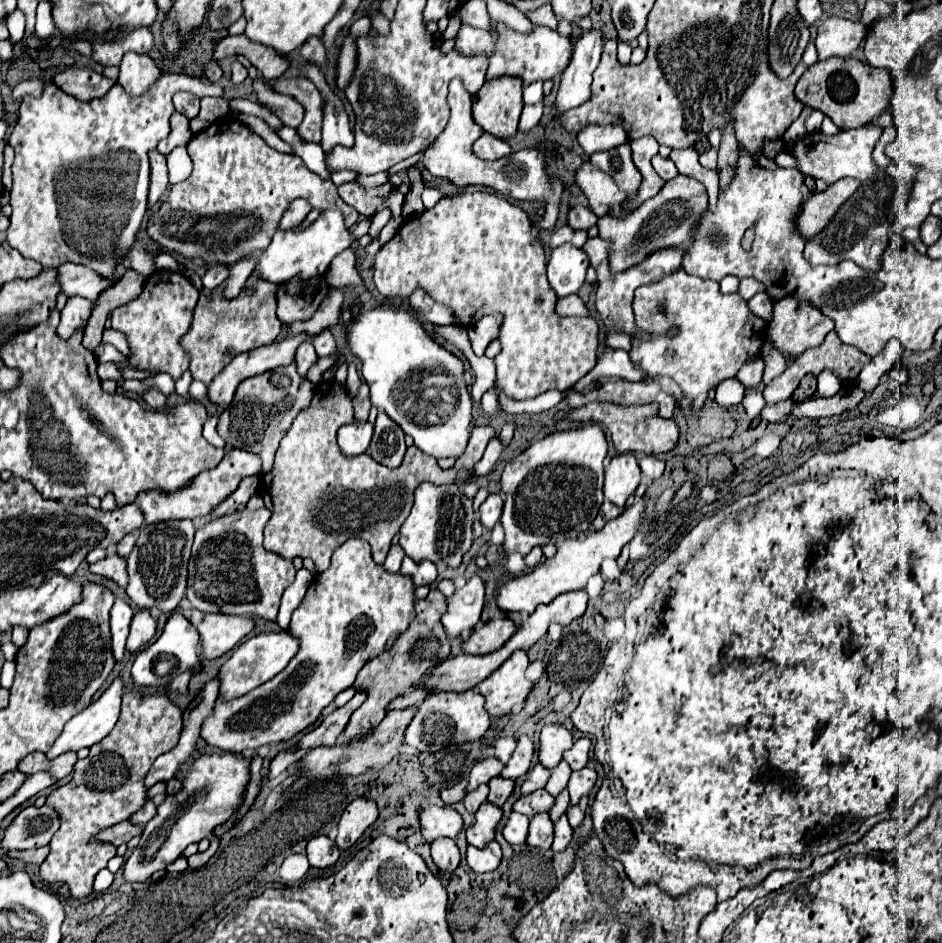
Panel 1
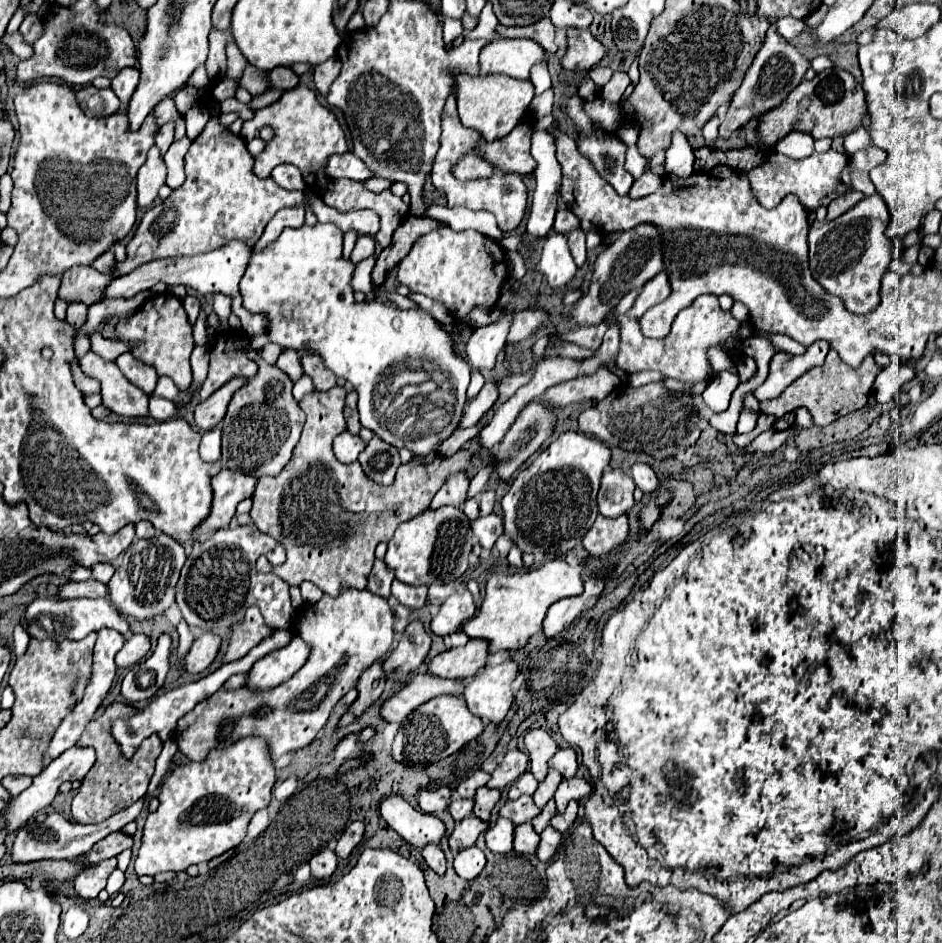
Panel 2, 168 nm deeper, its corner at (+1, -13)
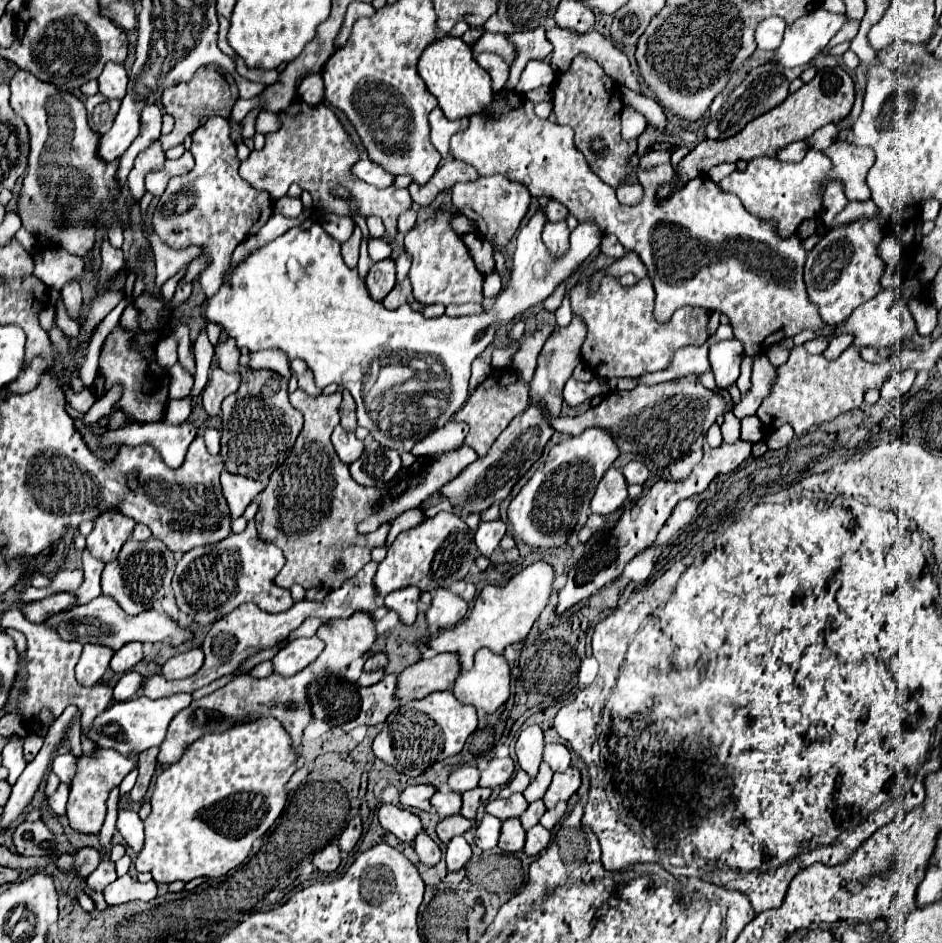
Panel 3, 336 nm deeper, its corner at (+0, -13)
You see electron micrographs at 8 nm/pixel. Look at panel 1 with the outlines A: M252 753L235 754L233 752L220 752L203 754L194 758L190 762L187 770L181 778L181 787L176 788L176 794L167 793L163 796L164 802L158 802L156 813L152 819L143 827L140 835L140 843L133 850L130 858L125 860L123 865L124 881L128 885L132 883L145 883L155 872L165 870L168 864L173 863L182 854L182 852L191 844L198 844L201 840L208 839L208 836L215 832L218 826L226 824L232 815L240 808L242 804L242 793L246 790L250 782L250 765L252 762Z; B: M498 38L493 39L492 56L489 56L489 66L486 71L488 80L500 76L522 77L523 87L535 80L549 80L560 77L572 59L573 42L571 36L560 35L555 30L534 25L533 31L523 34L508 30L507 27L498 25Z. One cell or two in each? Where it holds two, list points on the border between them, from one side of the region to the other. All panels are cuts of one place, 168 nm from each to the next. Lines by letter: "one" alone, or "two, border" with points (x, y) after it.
A: one
B: one

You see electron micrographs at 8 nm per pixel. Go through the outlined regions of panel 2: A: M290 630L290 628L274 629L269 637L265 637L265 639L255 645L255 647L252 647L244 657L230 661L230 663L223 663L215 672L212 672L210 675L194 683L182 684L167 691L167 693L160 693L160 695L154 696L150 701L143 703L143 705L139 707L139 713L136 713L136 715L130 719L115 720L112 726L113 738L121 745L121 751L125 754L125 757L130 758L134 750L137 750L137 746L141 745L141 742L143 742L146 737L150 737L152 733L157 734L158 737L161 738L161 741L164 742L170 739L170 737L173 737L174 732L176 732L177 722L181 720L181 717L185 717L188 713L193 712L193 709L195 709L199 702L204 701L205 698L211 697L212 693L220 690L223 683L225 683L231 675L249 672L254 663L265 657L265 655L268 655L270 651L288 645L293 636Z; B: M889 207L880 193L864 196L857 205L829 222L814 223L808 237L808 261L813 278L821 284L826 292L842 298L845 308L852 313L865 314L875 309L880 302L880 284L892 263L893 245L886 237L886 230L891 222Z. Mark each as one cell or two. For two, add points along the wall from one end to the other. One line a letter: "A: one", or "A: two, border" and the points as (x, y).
A: one
B: one

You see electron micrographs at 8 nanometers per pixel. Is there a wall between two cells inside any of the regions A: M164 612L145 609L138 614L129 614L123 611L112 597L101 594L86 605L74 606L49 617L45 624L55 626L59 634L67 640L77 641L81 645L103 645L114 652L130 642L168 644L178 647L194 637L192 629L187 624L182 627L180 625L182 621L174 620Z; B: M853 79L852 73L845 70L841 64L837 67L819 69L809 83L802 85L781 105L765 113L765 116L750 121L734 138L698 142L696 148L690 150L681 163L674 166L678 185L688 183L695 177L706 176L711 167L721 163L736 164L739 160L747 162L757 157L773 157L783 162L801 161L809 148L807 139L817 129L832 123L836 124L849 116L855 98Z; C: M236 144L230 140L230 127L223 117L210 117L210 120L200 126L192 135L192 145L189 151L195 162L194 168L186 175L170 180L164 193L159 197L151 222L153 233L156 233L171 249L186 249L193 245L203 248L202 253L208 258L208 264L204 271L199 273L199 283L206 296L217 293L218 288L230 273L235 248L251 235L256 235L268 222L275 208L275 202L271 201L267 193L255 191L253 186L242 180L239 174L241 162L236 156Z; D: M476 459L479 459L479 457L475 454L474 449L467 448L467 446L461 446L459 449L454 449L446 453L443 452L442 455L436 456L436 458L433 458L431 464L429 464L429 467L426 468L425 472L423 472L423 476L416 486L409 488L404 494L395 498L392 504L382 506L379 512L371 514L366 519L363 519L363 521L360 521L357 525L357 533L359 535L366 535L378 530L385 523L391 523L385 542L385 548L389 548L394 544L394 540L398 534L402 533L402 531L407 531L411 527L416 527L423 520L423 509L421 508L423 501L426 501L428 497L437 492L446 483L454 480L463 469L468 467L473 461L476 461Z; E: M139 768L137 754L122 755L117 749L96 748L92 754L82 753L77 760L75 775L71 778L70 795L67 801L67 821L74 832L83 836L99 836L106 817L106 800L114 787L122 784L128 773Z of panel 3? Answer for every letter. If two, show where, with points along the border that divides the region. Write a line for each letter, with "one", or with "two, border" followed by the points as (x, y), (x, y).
A: one
B: two, border (806, 140), (789, 142), (773, 158)
C: one
D: two, border (420, 506), (402, 512), (390, 522)
E: one

